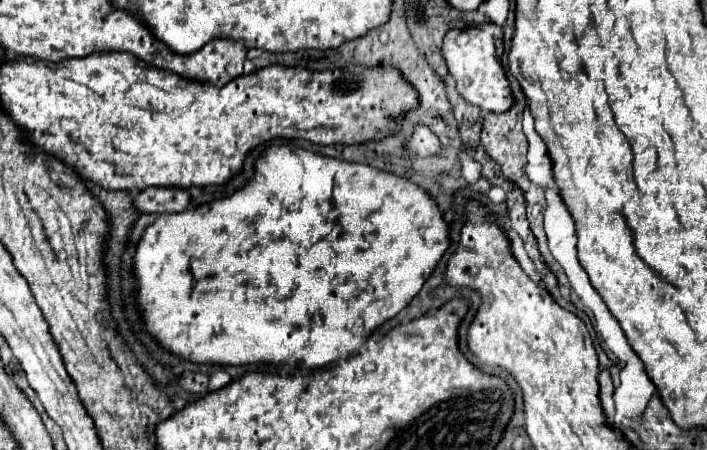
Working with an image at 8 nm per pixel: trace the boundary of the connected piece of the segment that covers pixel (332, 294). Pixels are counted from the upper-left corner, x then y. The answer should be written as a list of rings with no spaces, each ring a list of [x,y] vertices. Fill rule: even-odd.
[[[269,146],[255,164],[253,180],[235,194],[203,204],[195,210],[179,214],[161,214],[147,226],[135,254],[137,298],[145,318],[145,326],[155,340],[169,352],[197,364],[303,364],[305,368],[323,368],[343,354],[343,350],[365,342],[383,322],[395,318],[423,288],[427,278],[437,268],[439,260],[451,246],[449,224],[431,194],[415,182],[365,166],[345,162],[303,150],[299,146]]]

